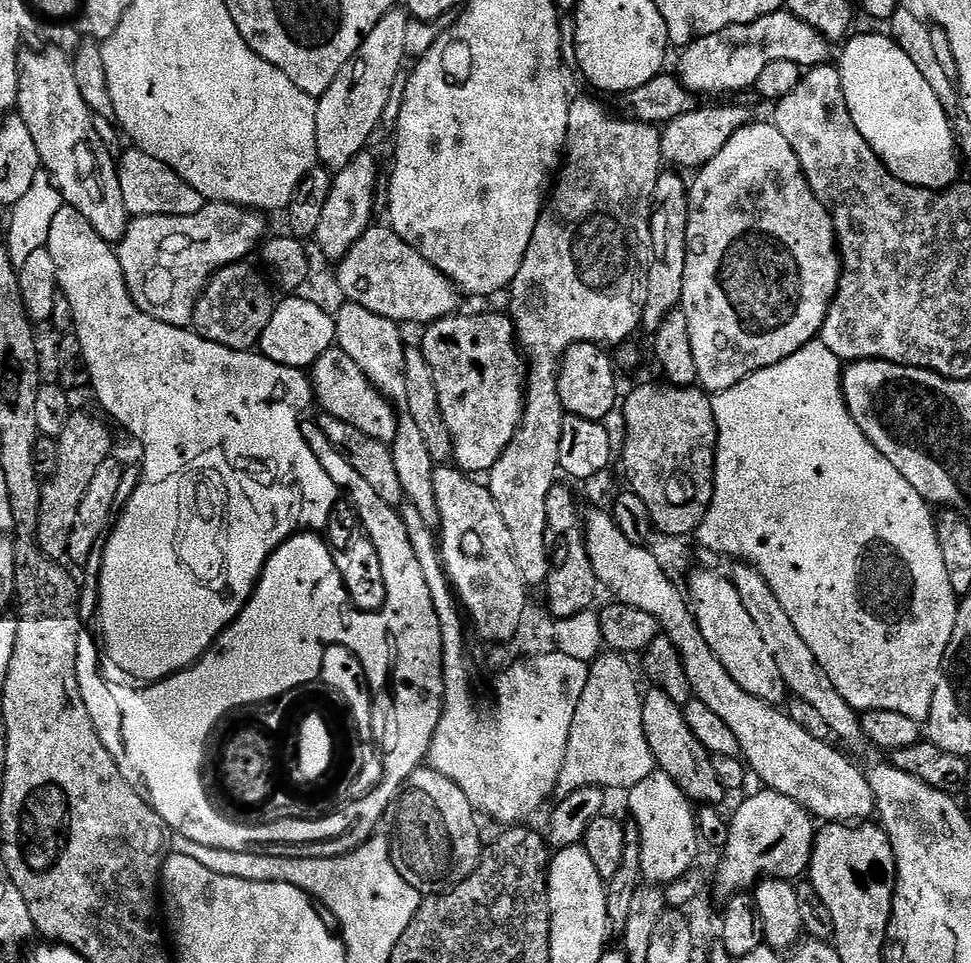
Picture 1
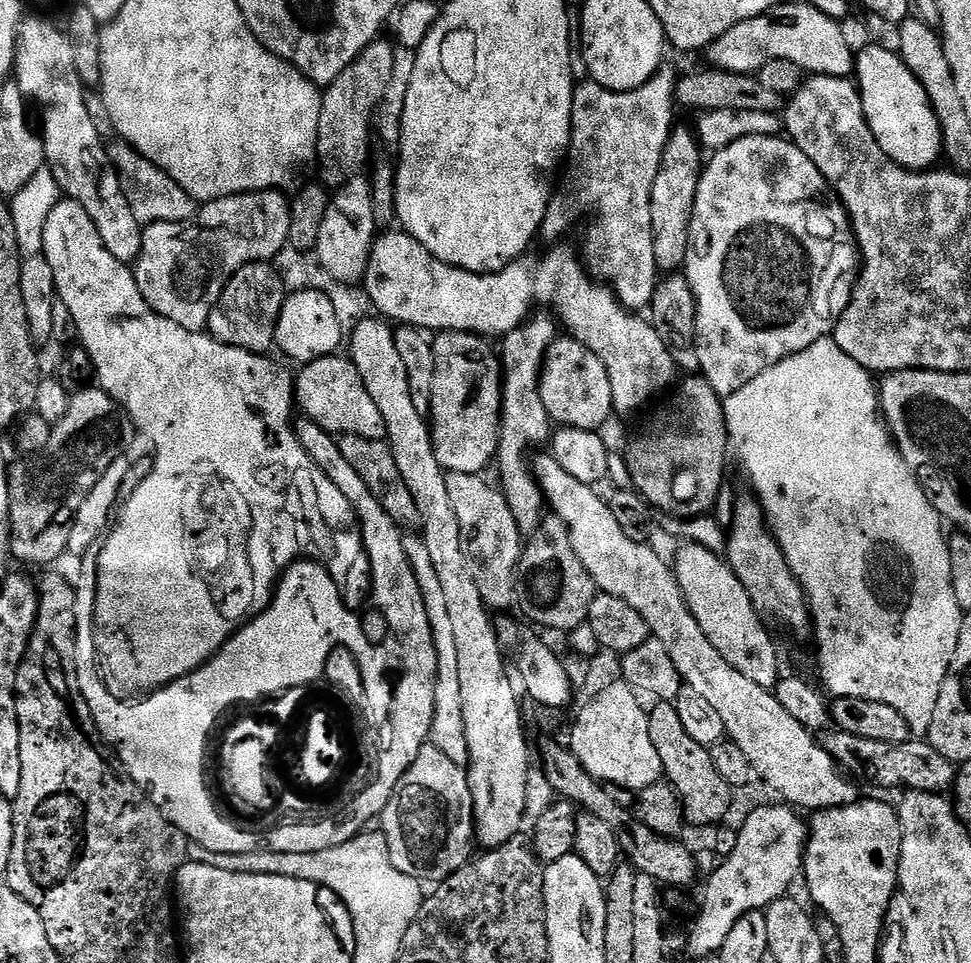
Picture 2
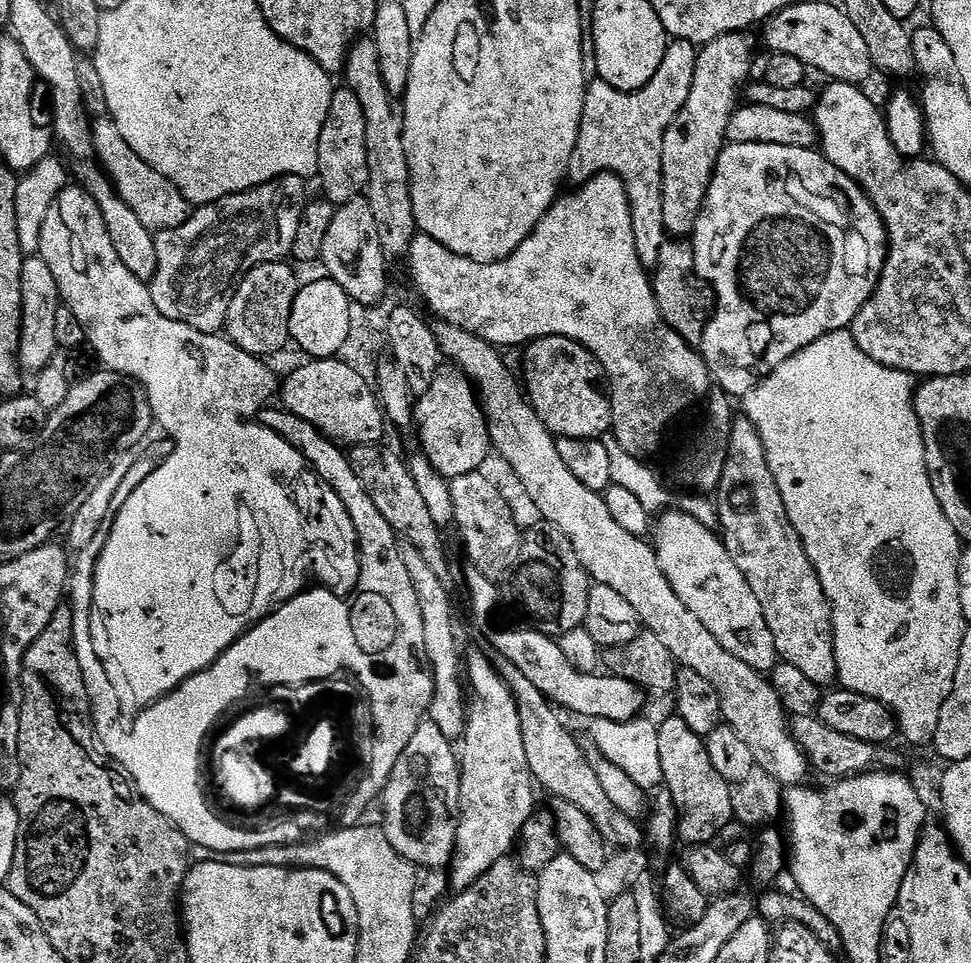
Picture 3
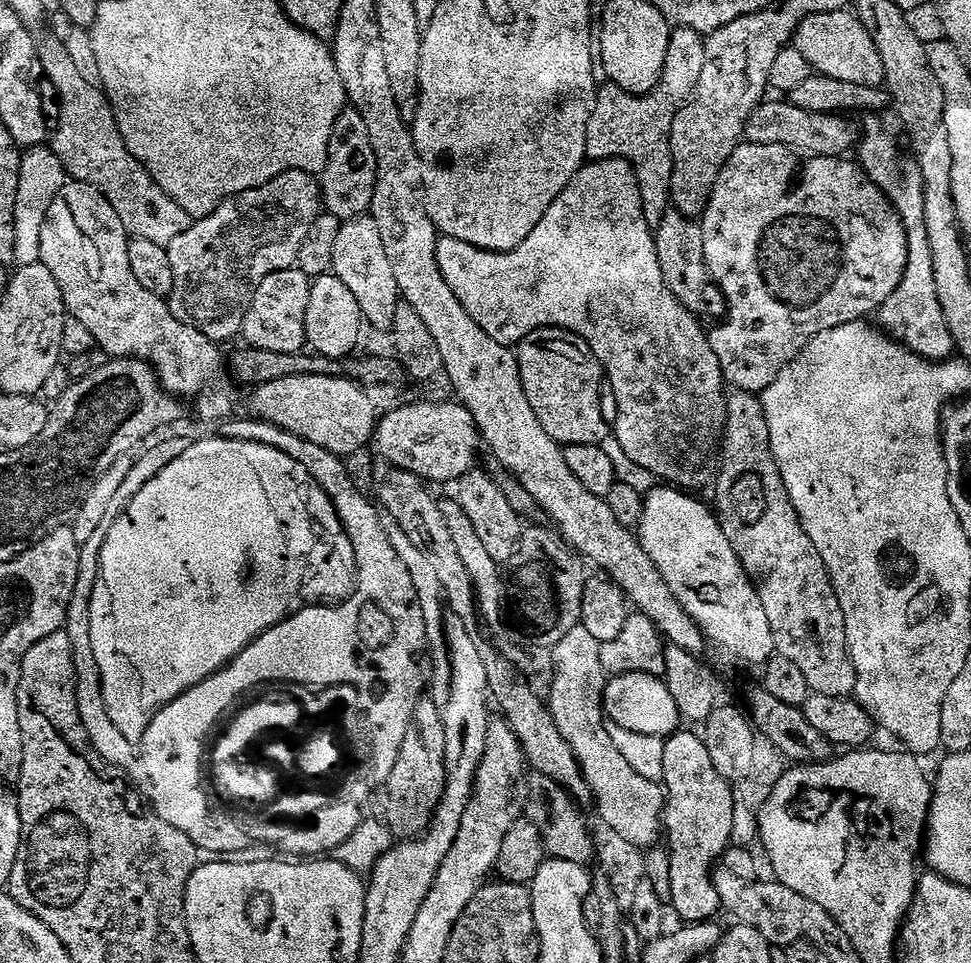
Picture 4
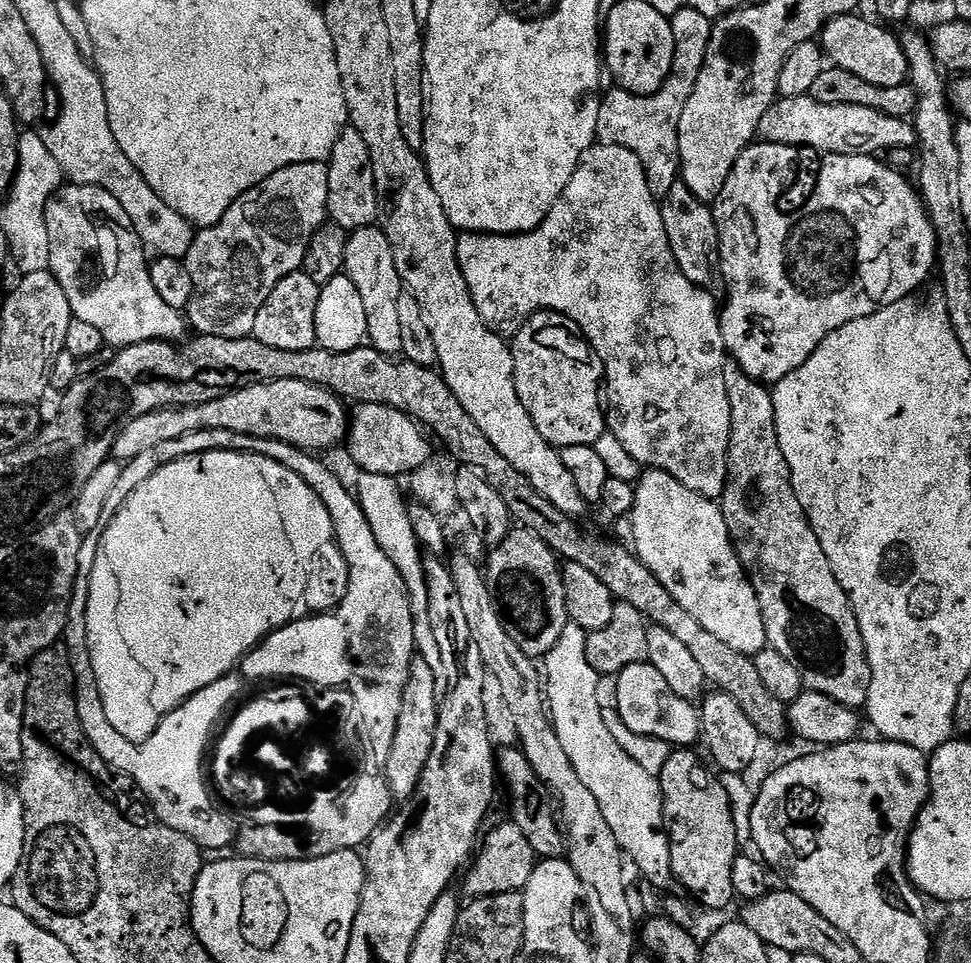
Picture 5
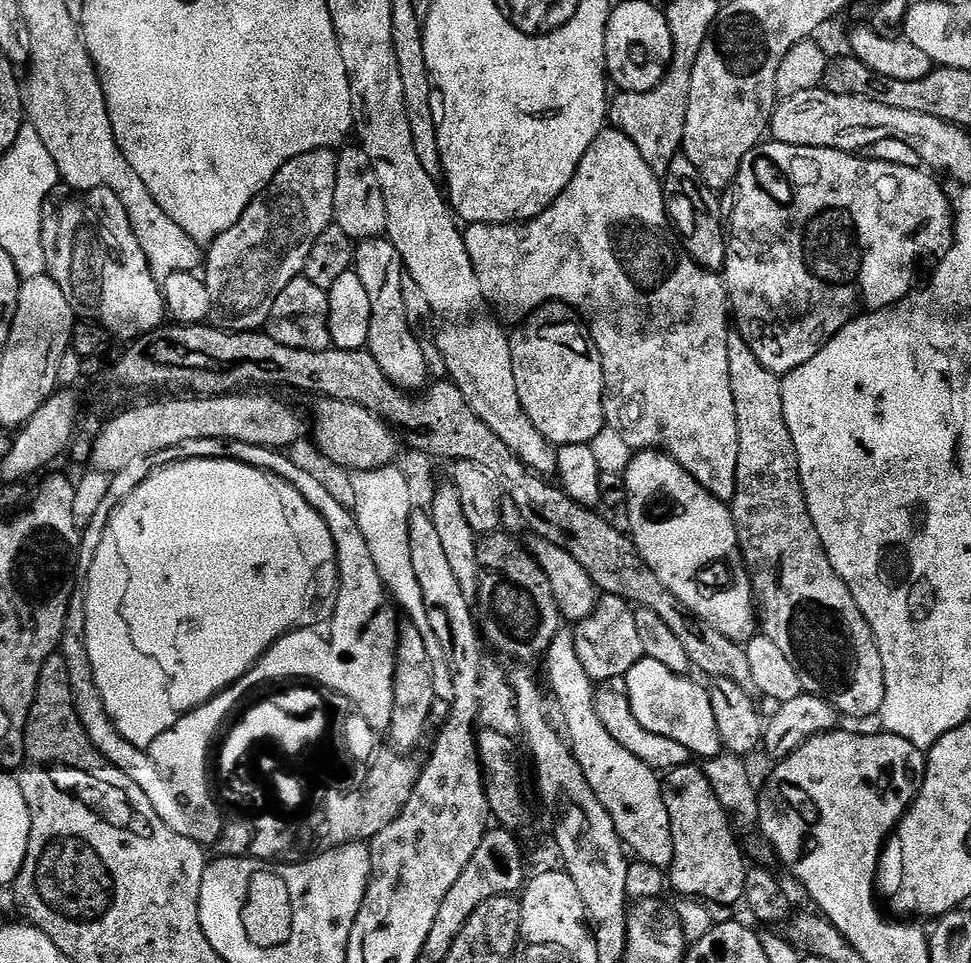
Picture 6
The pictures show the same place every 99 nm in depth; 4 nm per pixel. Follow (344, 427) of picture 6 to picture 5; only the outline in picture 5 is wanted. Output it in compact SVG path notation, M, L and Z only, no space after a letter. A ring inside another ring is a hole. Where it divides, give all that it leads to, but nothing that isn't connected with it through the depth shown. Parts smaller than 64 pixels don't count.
M362 404L355 411L350 416L346 449L361 473L404 478L434 456L429 433L406 414L381 404Z

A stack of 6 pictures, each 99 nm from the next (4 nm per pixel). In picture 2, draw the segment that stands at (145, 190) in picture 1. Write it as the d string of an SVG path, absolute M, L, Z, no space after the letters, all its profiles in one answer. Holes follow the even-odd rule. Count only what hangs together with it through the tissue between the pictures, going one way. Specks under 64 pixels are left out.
M117 139L109 143L107 149L122 190L126 194L126 202L130 202L130 210L134 210L134 218L138 218L141 226L158 222L186 222L196 215L198 201L186 194L186 190L182 190L182 186L178 186L178 182L174 182L170 174L154 166L154 162L150 162L142 154L138 154L138 150L131 148L125 140Z

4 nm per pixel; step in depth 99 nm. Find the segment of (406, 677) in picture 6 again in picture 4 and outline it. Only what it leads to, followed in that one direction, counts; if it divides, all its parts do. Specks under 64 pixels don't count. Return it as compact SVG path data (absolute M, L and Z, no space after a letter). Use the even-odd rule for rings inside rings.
M431 698L416 701L414 718L410 718L410 730L406 730L406 742L398 762L391 770L386 783L388 789L388 816L386 823L396 838L415 838L428 831L436 816L436 807L444 797L446 786L446 726L444 713Z

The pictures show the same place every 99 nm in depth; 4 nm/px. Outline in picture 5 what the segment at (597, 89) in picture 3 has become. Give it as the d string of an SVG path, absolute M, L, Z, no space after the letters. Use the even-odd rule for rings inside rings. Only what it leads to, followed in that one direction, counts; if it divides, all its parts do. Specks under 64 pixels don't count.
M693 8L678 10L670 19L676 31L676 53L666 82L649 96L605 95L600 102L596 131L599 143L622 146L638 154L638 162L642 162L646 170L650 190L657 198L668 197L672 187L680 180L678 126L682 122L682 110L686 110L686 102L690 102L690 94L694 94L694 86L698 86L698 74L702 74L702 66L706 62L714 23L713 17L698 14L698 10Z

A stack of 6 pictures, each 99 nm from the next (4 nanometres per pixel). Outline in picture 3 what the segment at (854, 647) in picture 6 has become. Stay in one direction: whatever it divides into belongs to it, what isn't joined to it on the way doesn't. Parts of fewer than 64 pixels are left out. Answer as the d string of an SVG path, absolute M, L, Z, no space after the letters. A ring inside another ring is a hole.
M736 418L732 421L728 457L714 499L716 509L720 512L719 531L722 533L724 545L730 558L734 558L734 566L738 566L746 582L750 582L750 590L754 590L758 606L762 606L762 614L774 638L777 657L783 663L798 666L798 670L802 670L802 674L806 674L810 682L821 686L835 685L838 673L832 637L832 607L828 605L828 599L822 590L822 582L802 546L802 538L798 530L794 530L786 514L778 482L766 462L766 450L762 446L760 431L756 429L754 422L750 422L747 418Z

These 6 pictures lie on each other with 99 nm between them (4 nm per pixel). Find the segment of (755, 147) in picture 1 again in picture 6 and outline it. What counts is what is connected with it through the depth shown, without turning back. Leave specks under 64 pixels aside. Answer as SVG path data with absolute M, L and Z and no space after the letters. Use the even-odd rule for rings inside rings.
M761 142L757 144L754 150L750 150L750 154L746 154L746 158L742 158L742 166L736 175L736 182L734 185L734 193L736 197L732 200L732 217L729 215L726 220L726 232L730 239L727 241L728 249L726 250L726 262L722 269L722 279L728 290L728 303L730 305L730 316L734 321L735 331L746 342L746 346L750 346L750 350L754 352L754 358L758 358L758 362L762 366L766 366L766 370L777 374L785 372L792 372L798 366L802 366L806 362L810 362L810 358L814 358L814 354L818 354L818 350L822 350L822 346L826 346L826 342L830 342L830 338L834 338L834 334L838 334L851 320L856 319L861 314L869 312L877 312L883 308L888 308L891 304L897 304L898 301L904 299L913 291L914 285L912 283L916 280L916 263L920 260L920 248L916 245L916 240L922 236L922 231L925 230L926 224L938 222L940 224L951 225L954 220L954 208L948 198L940 189L940 184L936 180L931 180L927 176L927 171L920 168L911 168L910 166L894 166L890 162L878 162L877 160L870 160L860 154L853 154L850 152L843 152L842 150L834 150L833 148L811 148L810 146L786 146L785 144L777 144L775 142Z

